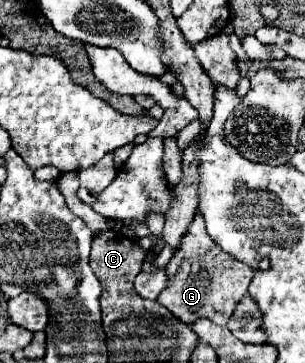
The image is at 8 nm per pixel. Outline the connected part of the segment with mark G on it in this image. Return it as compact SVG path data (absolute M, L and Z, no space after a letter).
M197 209L191 227L187 227L187 235L183 235L179 249L175 249L175 255L167 265L167 277L169 283L161 291L157 301L175 317L185 323L195 323L197 319L207 317L217 325L227 325L237 303L247 293L253 271L209 239L203 223L203 213Z

